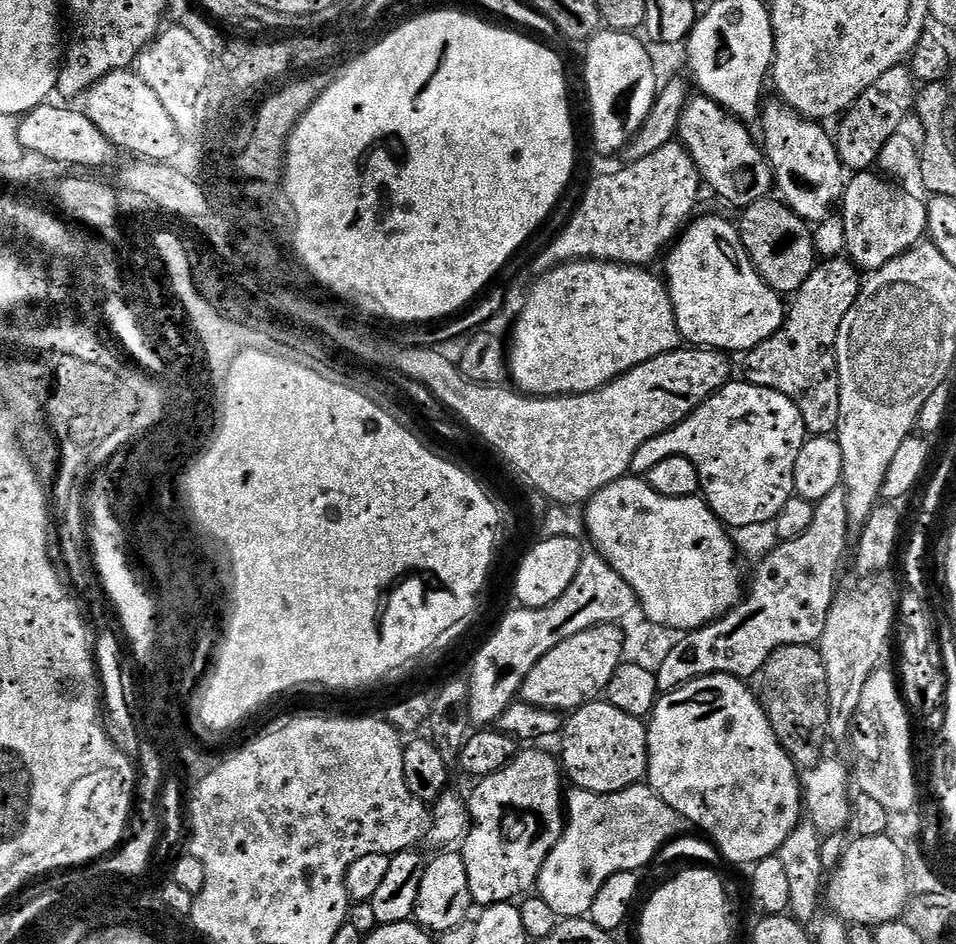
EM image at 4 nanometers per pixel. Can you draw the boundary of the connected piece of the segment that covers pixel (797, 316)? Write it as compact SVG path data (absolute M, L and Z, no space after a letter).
M821 259L801 288L791 297L786 308L783 326L770 338L766 338L766 342L762 342L758 347L752 348L746 353L747 383L786 394L786 398L790 398L790 402L794 402L794 406L798 406L798 414L802 414L804 430L809 437L832 436L838 426L840 383L838 382L838 362L836 361L836 339L838 330L842 326L842 318L846 318L846 314L850 314L850 306L854 306L862 283L860 269L852 263L851 259L843 259Z

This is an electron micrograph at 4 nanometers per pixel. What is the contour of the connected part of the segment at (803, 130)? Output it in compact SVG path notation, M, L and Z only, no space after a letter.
M776 98L763 105L758 124L764 127L762 147L772 168L775 191L780 191L779 199L804 221L826 219L828 211L841 203L846 183L846 169L840 161L833 133L829 129L827 132L823 123L807 120Z

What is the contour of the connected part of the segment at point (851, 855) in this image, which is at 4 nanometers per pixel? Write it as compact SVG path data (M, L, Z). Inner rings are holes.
M862 836L849 843L842 862L831 873L826 888L826 900L832 903L831 911L849 925L879 926L899 921L910 903L908 896L908 859L890 838Z

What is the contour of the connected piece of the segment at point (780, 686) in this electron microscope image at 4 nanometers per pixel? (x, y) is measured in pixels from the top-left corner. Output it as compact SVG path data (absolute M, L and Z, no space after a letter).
M813 645L779 647L760 673L760 694L775 736L799 769L817 768L828 743L829 682L819 649Z

